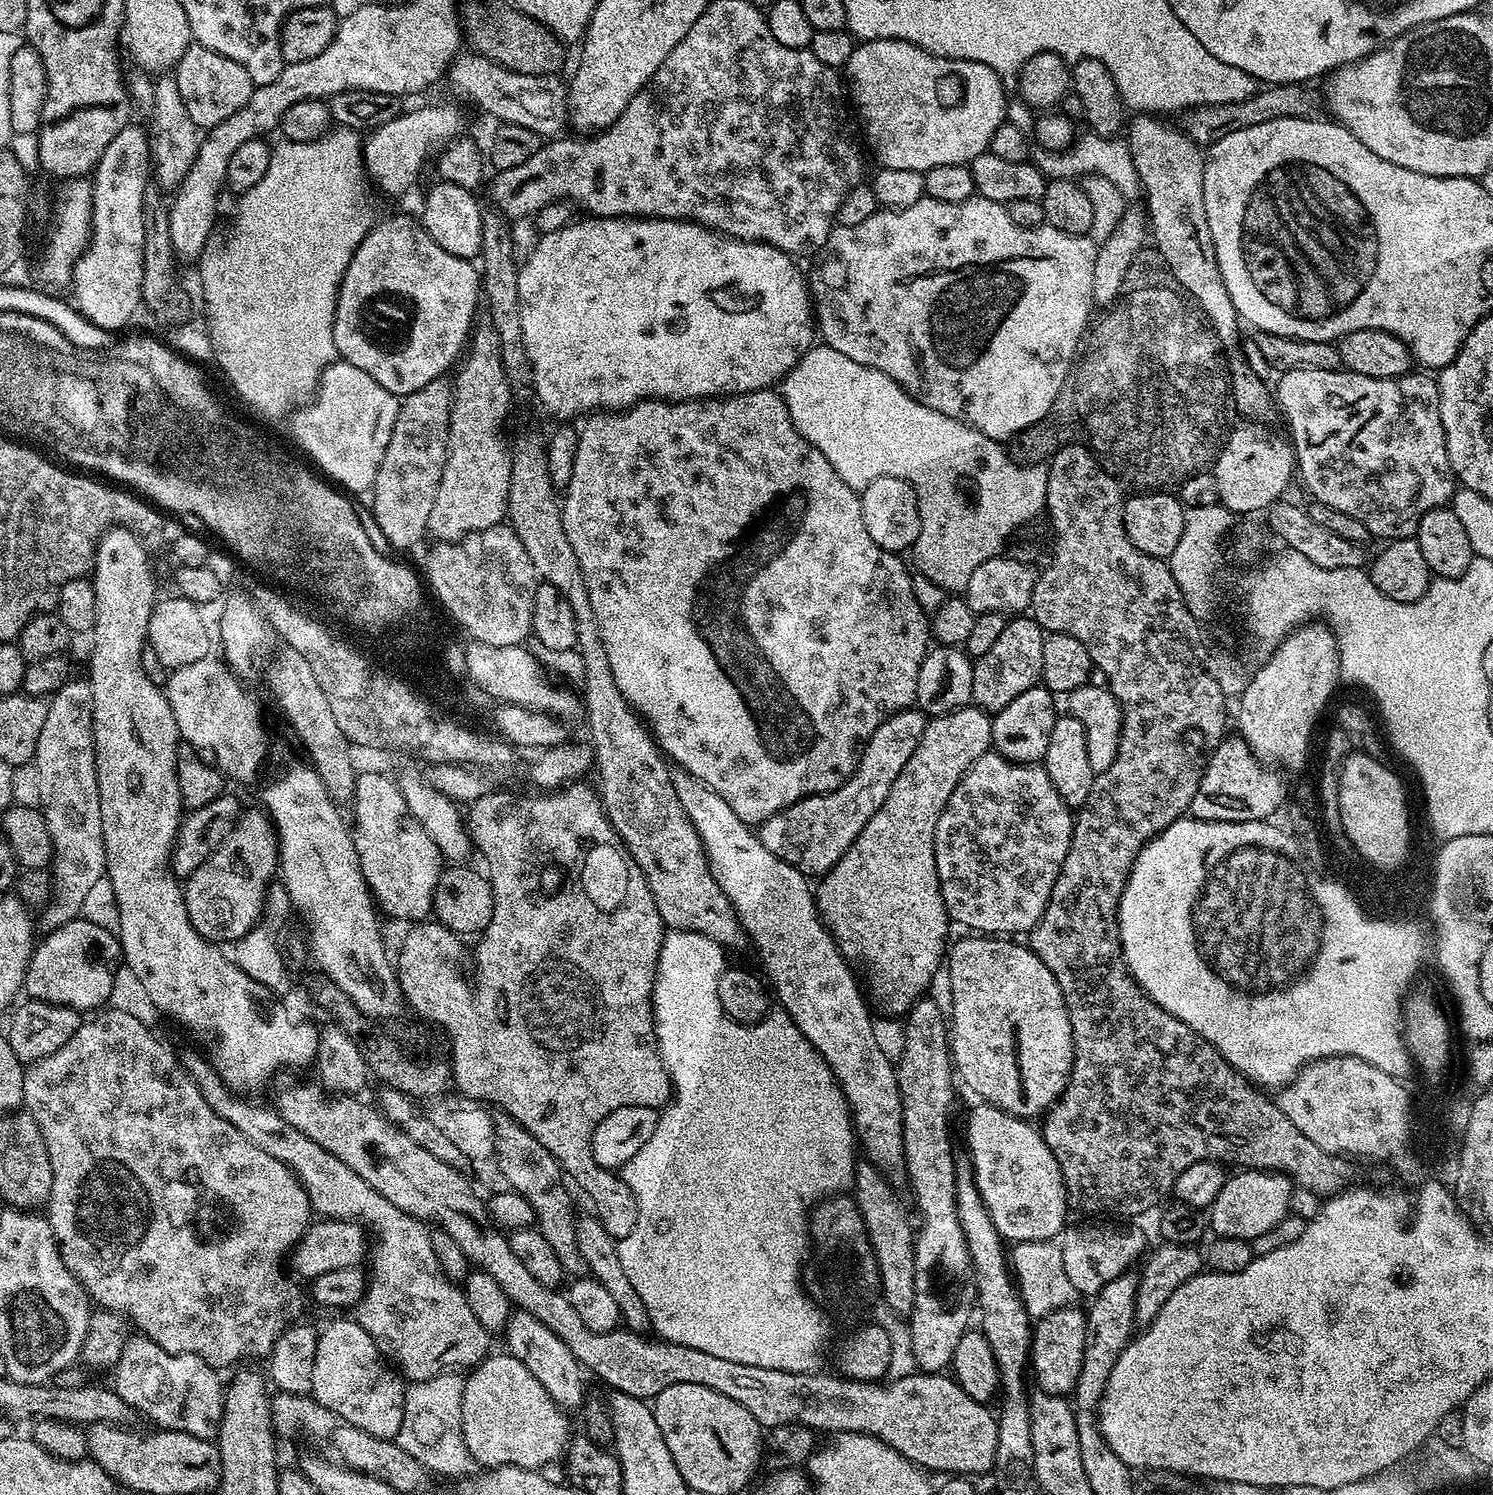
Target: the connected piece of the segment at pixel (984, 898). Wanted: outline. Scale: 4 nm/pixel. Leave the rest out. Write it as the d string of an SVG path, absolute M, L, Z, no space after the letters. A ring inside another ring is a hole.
M995 750L978 758L954 786L936 827L936 869L949 921L972 928L968 930L976 934L1031 933L1046 910L1062 862L1066 862L1073 819L1073 809L1054 790L1054 782L1039 763L1016 764Z

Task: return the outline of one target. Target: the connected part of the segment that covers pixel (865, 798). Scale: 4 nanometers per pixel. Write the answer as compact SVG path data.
M905 710L889 716L868 739L852 777L832 792L808 796L783 808L781 812L775 812L769 820L759 825L760 844L804 876L823 877L840 861L842 854L846 854L866 822L874 818L878 806L886 802L886 794L890 794L894 778L902 774L902 766L910 762L910 754L914 754L914 746L918 746L922 738L925 723L926 717L919 710Z

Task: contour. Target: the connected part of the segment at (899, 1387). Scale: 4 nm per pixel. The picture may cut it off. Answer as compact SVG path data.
M693 1348L683 1349L682 1352L682 1380L686 1384L698 1384L698 1386L706 1386L710 1390L714 1390L730 1400L734 1400L736 1404L743 1406L747 1412L754 1416L761 1429L771 1430L773 1428L788 1428L791 1426L809 1428L813 1432L832 1432L831 1434L843 1434L845 1432L860 1432L865 1438L876 1437L882 1444L890 1446L898 1454L902 1454L902 1458L909 1460L911 1464L915 1464L921 1470L932 1472L948 1472L944 1474L955 1474L965 1478L976 1478L979 1472L991 1473L996 1467L996 1451L998 1450L998 1426L996 1425L997 1417L994 1415L993 1409L988 1404L979 1404L974 1402L974 1398L970 1398L970 1394L966 1394L966 1390L962 1390L962 1386L958 1386L951 1375L948 1374L915 1374L916 1376L904 1376L901 1380L896 1380L893 1384L884 1384L888 1382L845 1382L843 1379L835 1380L834 1377L826 1375L826 1372L819 1373L792 1373L778 1370L766 1370L764 1367L746 1366L745 1364L732 1363L728 1359L716 1358L712 1354L706 1354L705 1351L694 1350Z

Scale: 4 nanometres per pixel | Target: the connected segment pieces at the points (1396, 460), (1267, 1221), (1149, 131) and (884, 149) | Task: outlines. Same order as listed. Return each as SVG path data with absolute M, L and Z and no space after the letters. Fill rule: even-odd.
M1290 370L1280 372L1280 381L1274 384L1274 400L1278 405L1278 412L1284 415L1288 423L1287 435L1294 449L1298 476L1304 479L1308 487L1309 497L1312 500L1322 502L1326 506L1334 506L1334 510L1342 510L1342 514L1350 514L1350 518L1358 518L1366 530L1377 541L1391 542L1394 540L1406 540L1415 537L1418 530L1418 522L1430 510L1445 507L1451 501L1456 492L1458 481L1456 473L1450 466L1450 454L1446 450L1446 434L1442 426L1442 414L1440 413L1440 385L1435 379L1428 376L1416 376L1409 374L1398 378L1366 378L1366 374L1354 374L1347 370Z
M1240 1170L1225 1181L1210 1209L1210 1228L1216 1236L1242 1238L1251 1242L1267 1231L1281 1227L1290 1209L1293 1181L1281 1172ZM1214 1230L1214 1231L1213 1231Z
M1132 119L1126 124L1126 139L1128 149L1132 151L1134 166L1138 170L1146 208L1206 209L1206 202L1200 204L1200 167L1206 159L1205 149L1194 143L1179 127L1171 128L1164 121L1167 119Z
M866 40L857 43L856 48L850 54L850 62L846 69L846 84L850 89L850 100L855 111L857 108L861 118L864 119L864 132L868 135L868 144L872 147L873 154L876 155L875 163L885 168L918 170L925 173L934 166L971 165L972 159L978 154L991 149L994 130L998 130L998 126L1002 126L1006 122L1007 116L1004 115L1008 112L1008 100L1004 97L1005 81L994 70L990 70L990 66L986 66L982 62L935 56L905 40Z

